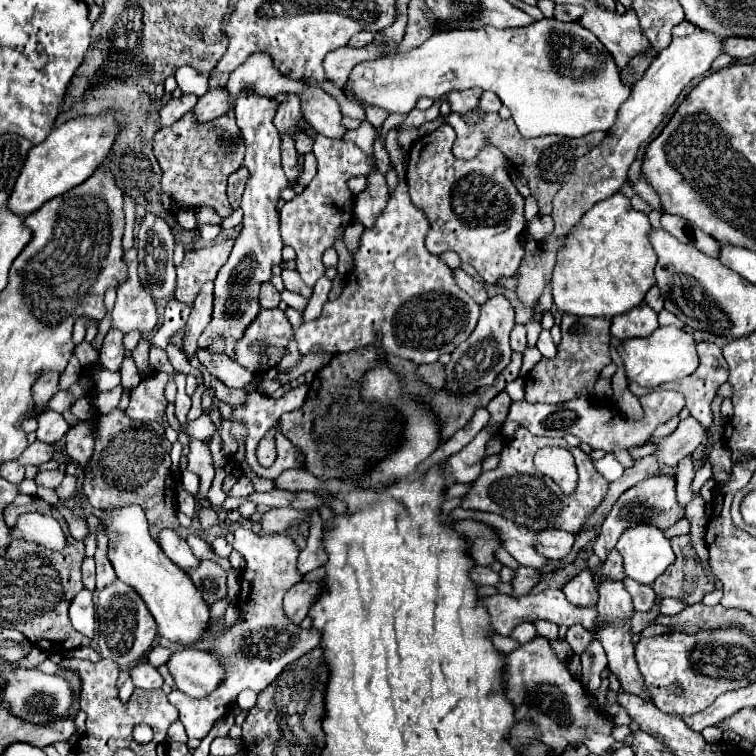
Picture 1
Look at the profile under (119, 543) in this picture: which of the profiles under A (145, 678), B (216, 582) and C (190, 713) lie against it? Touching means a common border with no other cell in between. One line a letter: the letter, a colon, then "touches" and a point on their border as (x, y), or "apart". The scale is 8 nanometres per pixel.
A: apart
B: touches (195, 585)
C: touches (204, 629)

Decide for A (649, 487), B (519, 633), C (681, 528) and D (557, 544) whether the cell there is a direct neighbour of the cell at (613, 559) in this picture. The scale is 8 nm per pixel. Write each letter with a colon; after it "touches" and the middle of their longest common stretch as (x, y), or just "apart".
A: touches (607, 554)
B: apart
C: apart
D: apart

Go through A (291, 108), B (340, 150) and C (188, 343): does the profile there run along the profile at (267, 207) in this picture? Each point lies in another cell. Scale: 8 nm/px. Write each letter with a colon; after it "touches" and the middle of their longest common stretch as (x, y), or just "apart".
A: touches (273, 119)
B: touches (278, 228)
C: touches (211, 315)

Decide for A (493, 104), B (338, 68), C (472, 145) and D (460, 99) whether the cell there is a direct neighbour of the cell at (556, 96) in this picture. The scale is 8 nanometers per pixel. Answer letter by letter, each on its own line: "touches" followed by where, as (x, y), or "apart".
A: touches (495, 95)
B: touches (358, 63)
C: touches (551, 134)
D: touches (464, 89)

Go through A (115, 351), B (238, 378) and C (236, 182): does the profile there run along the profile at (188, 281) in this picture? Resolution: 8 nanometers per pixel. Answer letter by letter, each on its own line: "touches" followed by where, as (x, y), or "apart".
A: apart
B: apart
C: apart

